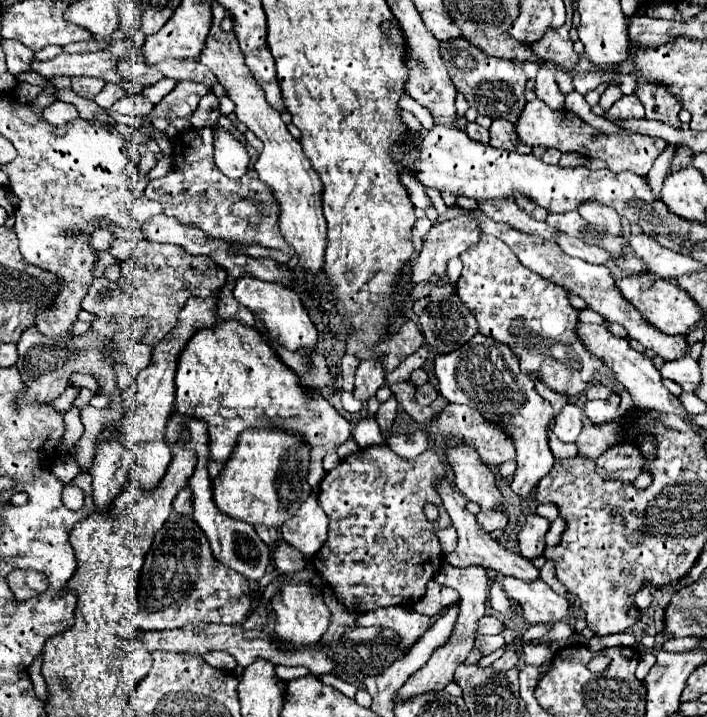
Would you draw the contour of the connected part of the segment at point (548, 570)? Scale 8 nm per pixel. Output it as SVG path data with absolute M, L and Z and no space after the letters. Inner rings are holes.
M546 561L544 563L544 567L540 569L540 577L542 577L542 581L546 581L556 593L562 593L562 595L566 595L568 591L566 591L566 587L558 581L558 577L554 575L554 565L550 563L550 561Z

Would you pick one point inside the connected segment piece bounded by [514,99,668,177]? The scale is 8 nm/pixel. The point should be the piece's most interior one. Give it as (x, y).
(538, 125)

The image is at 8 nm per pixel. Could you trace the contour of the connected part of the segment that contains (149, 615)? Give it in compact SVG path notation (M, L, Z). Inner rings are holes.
M172 515L164 527L156 533L150 551L146 553L146 561L140 573L140 621L146 625L140 627L144 631L154 629L178 629L186 623L242 623L252 609L252 591L248 581L228 569L224 563L214 559L208 539L200 525L192 521L192 515Z

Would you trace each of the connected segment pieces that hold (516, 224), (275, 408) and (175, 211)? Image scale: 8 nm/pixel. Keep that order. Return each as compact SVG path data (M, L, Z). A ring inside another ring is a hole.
M508 197L506 201L484 201L480 203L480 209L494 221L512 225L514 229L520 229L522 233L540 233L540 237L548 237L552 241L556 241L556 237L560 235L560 231L548 227L544 221L536 221L530 215L526 215L512 197Z
M218 317L216 325L210 329L200 329L186 345L178 359L176 371L176 409L180 409L188 417L196 417L208 425L208 447L210 459L226 463L236 447L238 435L248 427L270 427L284 429L296 437L300 437L310 447L310 467L308 467L308 485L318 489L326 471L322 469L322 457L328 453L336 453L338 445L342 445L350 437L350 423L322 397L316 389L306 389L300 377L294 375L294 369L282 363L276 351L266 343L266 339L258 333L258 329L248 327L240 321L224 321Z
M220 117L214 129L190 129L190 133L178 133L174 137L174 165L172 171L158 179L150 180L144 196L160 201L164 207L164 215L176 217L184 225L196 225L208 237L224 239L232 245L252 245L258 243L268 249L280 249L288 255L294 255L294 249L284 243L284 237L278 229L278 203L272 195L272 191L260 183L254 171L254 163L258 159L258 153L246 143L244 135L232 125L228 117ZM216 127L224 127L230 131L250 153L250 165L244 177L240 179L228 179L218 167L214 165L214 131Z

